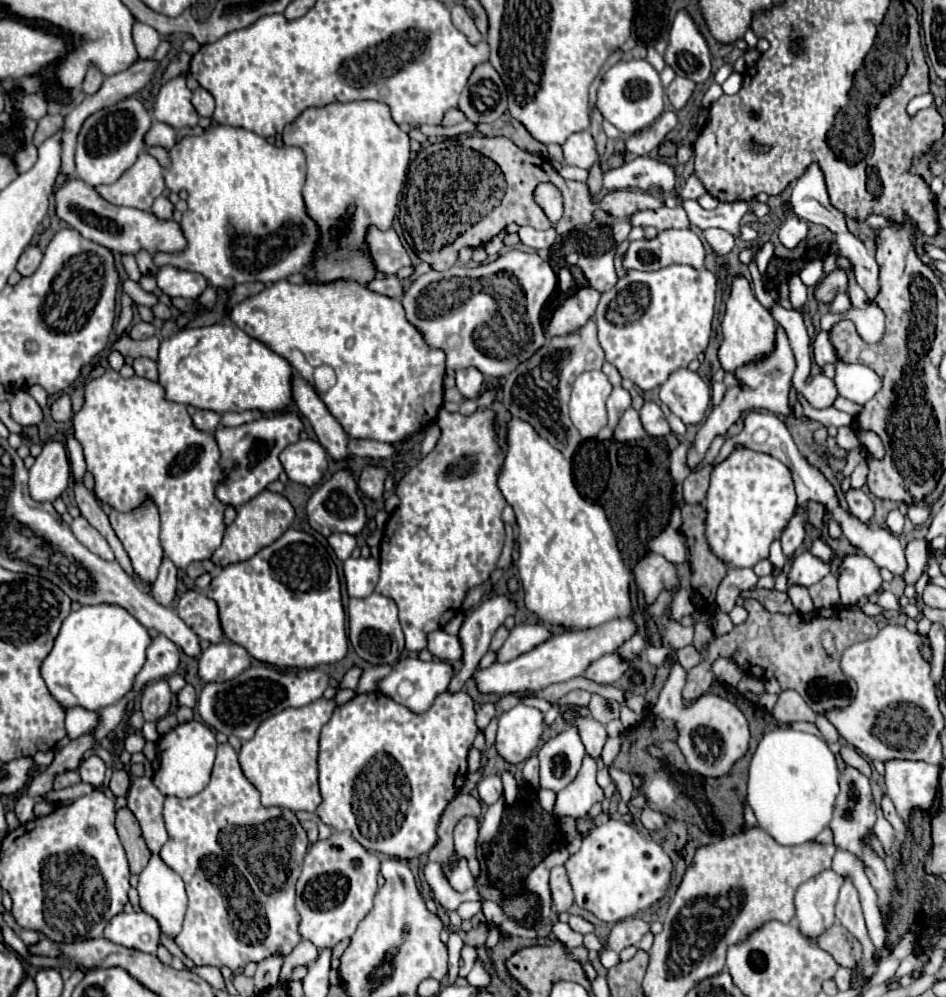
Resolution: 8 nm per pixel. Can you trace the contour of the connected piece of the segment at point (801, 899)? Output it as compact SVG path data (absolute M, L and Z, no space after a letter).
M822 870L812 880L804 882L796 892L796 918L800 932L814 940L836 922L834 906L844 878L834 870Z

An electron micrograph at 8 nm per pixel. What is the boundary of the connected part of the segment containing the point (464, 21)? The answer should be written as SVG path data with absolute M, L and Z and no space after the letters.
M456 2L456 4L452 4L450 12L452 12L452 22L456 24L456 28L460 28L460 32L464 32L464 34L468 36L468 40L472 40L472 44L476 44L476 40L480 40L482 36L480 36L478 28L476 28L472 16L468 14L464 2Z

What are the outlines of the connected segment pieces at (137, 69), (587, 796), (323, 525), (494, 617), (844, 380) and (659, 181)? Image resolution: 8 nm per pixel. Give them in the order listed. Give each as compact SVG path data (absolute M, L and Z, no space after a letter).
M138 60L138 62L132 64L128 70L118 72L118 74L114 74L114 76L108 76L108 78L104 80L100 92L96 92L96 96L86 96L86 98L82 100L82 104L76 106L76 108L66 116L66 120L64 120L64 136L62 136L62 176L72 178L74 172L76 172L74 146L76 146L76 136L78 136L78 132L80 132L82 122L84 122L92 112L98 112L100 108L108 108L108 106L112 106L112 104L116 104L116 102L120 102L120 100L124 100L124 98L128 98L128 96L140 92L146 84L150 84L150 82L154 80L158 66L160 66L158 60Z
M586 754L576 780L556 794L552 816L584 816L596 802L602 802L602 798L604 794L596 784L596 760L590 754Z
M342 468L342 470L334 472L310 496L310 500L306 504L306 514L308 514L308 524L322 536L330 536L332 532L358 534L366 526L368 518L366 518L366 510L364 510L364 502L358 494L356 474L350 468Z
M498 594L482 600L474 610L470 610L458 632L462 644L462 668L452 678L450 692L458 692L464 686L464 682L474 674L480 658L490 648L490 640L496 628L504 624L504 618L514 612L516 612L514 602Z
M836 362L836 388L842 398L858 404L866 404L882 388L882 378L864 364Z
M640 156L632 162L622 164L620 168L612 168L604 174L606 190L626 190L626 188L642 188L650 190L652 186L662 188L664 192L674 190L674 170L662 160L654 160L648 156Z

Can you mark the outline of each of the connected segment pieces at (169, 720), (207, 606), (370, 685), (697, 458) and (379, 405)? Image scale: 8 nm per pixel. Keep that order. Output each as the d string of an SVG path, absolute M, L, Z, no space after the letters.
M168 714L157 722L157 731L160 735L164 735L165 733L169 732L172 728L175 728L178 724L179 723L176 715Z
M188 590L186 594L182 594L176 612L200 636L200 640L210 640L212 644L222 640L216 602L210 600L206 594Z
M386 664L386 666L370 666L370 668L366 668L364 670L364 674L362 674L362 678L360 678L360 682L358 682L358 694L364 694L364 692L374 692L376 688L374 688L374 684L376 684L376 680L380 680L380 678L384 678L384 676L388 676L388 672L390 672L392 668Z
M778 326L778 338L776 338L774 352L768 358L760 360L758 364L748 364L748 366L738 368L734 372L736 378L738 378L738 382L740 382L740 386L734 386L734 388L728 388L726 390L726 396L724 396L722 404L708 414L708 418L704 420L704 424L700 426L700 430L696 432L696 438L694 438L694 442L692 442L690 450L688 450L688 460L686 460L688 462L688 468L690 470L696 468L704 460L704 456L706 456L712 440L716 436L720 436L720 434L726 434L728 428L744 412L748 412L748 410L768 410L772 414L782 414L782 416L788 416L788 418L796 418L794 408L788 402L788 394L790 394L790 388L792 388L794 370L796 370L794 354L790 350L790 344L788 344L788 338L784 334L784 328Z
M344 278L326 284L292 284L288 280L278 280L258 296L252 296L238 304L232 310L230 320L236 322L240 330L264 342L282 358L286 358L290 366L308 382L312 382L312 374L318 366L332 366L338 380L332 390L320 394L320 398L352 438L396 442L426 424L434 424L436 420L444 394L444 352L430 350L424 344L420 332L408 324L400 300L380 296L356 280Z

